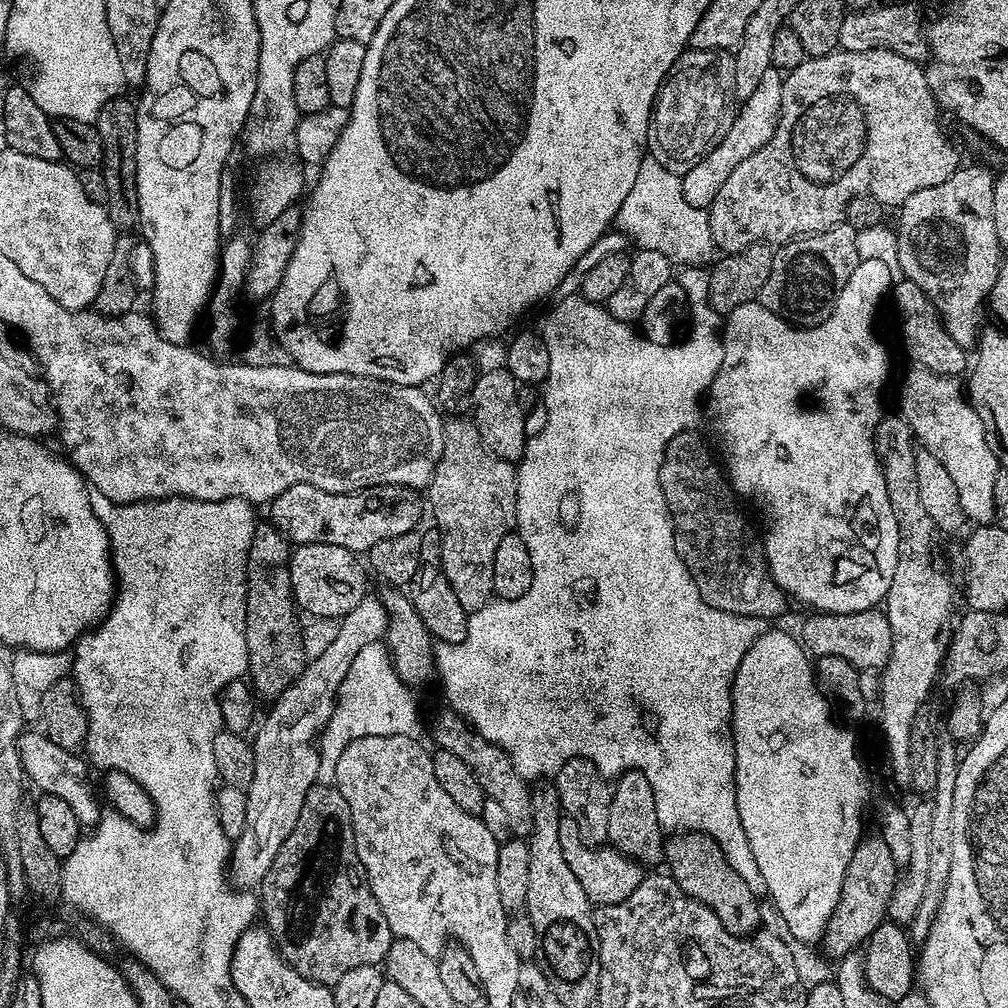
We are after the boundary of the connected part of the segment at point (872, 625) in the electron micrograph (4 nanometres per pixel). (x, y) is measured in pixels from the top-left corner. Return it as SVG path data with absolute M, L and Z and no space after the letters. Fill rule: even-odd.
M879 607L867 608L861 612L816 612L808 614L804 625L798 631L799 639L813 657L834 654L834 658L846 658L857 670L864 668L883 669L890 658L892 631L887 615Z

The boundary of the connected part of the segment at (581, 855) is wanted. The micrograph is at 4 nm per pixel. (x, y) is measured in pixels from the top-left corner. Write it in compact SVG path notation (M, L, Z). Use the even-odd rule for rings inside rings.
M561 815L558 843L562 845L562 855L566 857L566 863L570 865L574 878L578 878L582 890L586 890L586 898L593 906L617 904L630 898L630 894L638 890L646 875L641 865L616 848L588 844L578 832L578 822L574 822L569 816Z

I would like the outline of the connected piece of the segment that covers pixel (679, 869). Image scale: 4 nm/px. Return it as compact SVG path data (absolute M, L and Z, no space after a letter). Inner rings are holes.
M678 832L669 835L664 842L663 863L668 864L667 871L672 880L690 898L702 902L735 936L751 936L761 927L759 916L760 900L746 886L742 874L730 866L726 854L704 832Z

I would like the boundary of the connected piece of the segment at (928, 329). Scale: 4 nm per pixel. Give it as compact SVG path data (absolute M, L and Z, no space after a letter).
M900 278L893 283L890 289L890 304L896 307L896 320L900 323L900 336L904 339L904 348L908 351L908 356L912 359L913 365L928 368L940 376L959 377L969 367L969 353L946 330L946 326L940 320L940 315L936 313L936 307L932 305L932 300L918 286L918 282L907 278Z

